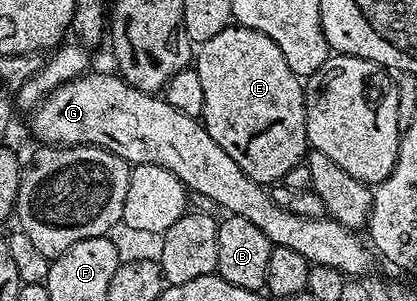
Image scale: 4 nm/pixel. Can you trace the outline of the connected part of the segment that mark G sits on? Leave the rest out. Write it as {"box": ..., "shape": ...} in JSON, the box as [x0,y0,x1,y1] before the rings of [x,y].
{"box":[31,71,370,279],"shape":[[[90,71],[63,83],[32,110],[31,117],[33,133],[42,146],[94,145],[119,155],[119,159],[129,162],[130,166],[154,164],[166,168],[178,177],[186,190],[193,192],[194,189],[211,204],[226,209],[226,214],[255,223],[272,245],[299,251],[310,265],[335,267],[353,279],[365,275],[361,273],[369,269],[370,246],[364,240],[361,242],[354,230],[343,227],[328,215],[307,219],[284,209],[266,186],[255,183],[255,179],[246,175],[243,167],[211,139],[198,118],[175,111],[164,96],[131,87],[116,72]]]}

